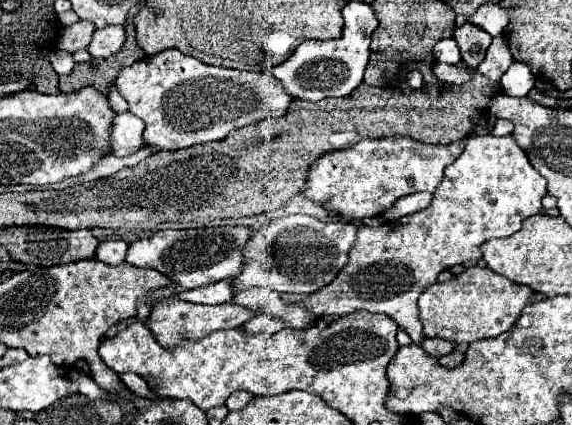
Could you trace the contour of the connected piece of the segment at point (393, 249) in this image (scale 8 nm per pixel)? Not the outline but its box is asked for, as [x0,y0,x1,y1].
[303,134,547,344]

